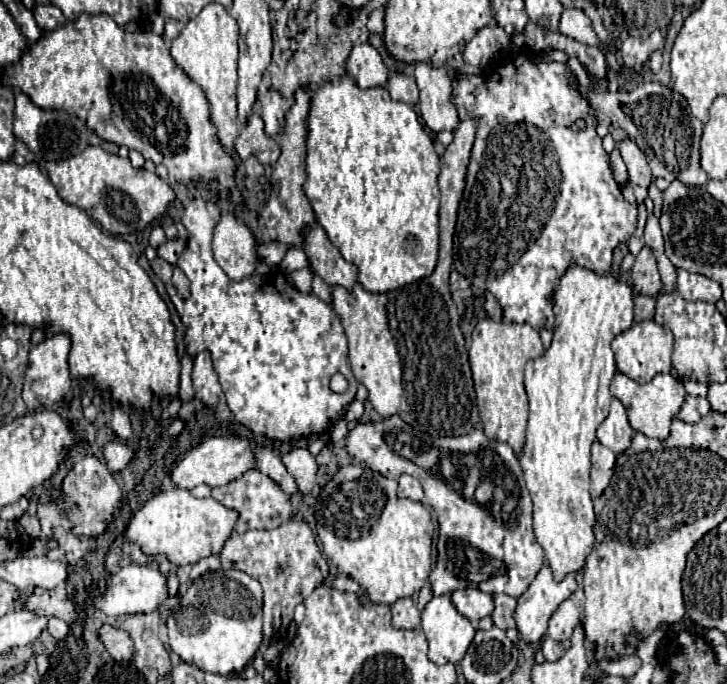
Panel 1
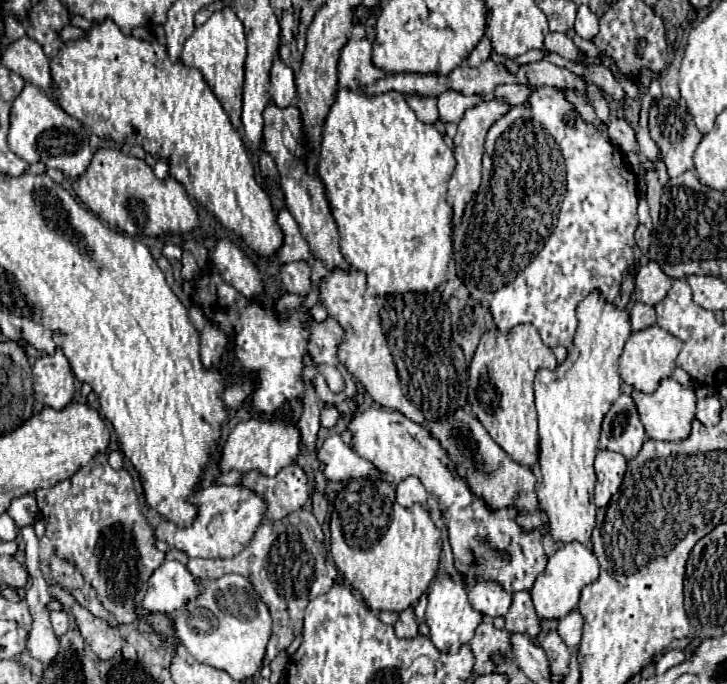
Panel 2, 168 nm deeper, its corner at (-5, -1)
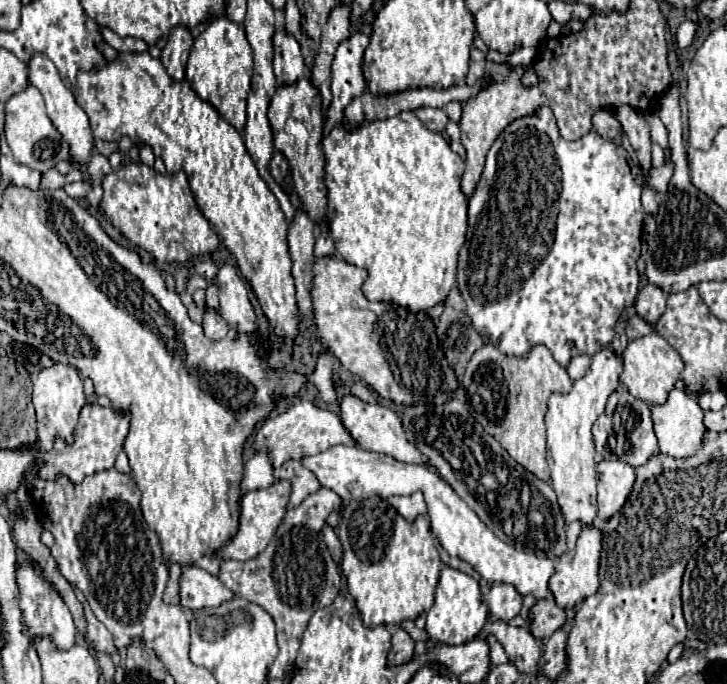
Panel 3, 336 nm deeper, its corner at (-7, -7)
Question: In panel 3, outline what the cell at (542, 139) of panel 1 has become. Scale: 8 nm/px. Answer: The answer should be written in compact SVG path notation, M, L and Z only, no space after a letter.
M540 106L536 114L532 116L522 116L514 120L510 126L502 130L502 134L496 138L492 144L488 156L486 156L486 166L482 172L482 178L470 196L470 214L468 214L468 234L466 242L460 248L458 254L458 288L462 292L462 298L466 300L466 312L474 322L474 328L486 336L490 342L498 344L498 348L504 354L512 356L526 356L532 346L544 344L552 356L556 358L558 364L566 366L572 356L578 354L588 354L592 356L598 352L602 346L610 344L614 338L614 326L622 314L622 310L630 304L634 304L636 294L638 294L638 284L640 276L636 270L636 260L640 256L640 232L642 232L642 218L644 210L640 204L640 194L644 188L642 172L632 174L632 168L628 164L628 154L616 146L612 140L604 140L598 136L598 132L592 130L592 134L586 134L584 138L576 142L568 142L558 134L558 126L554 120L554 114L548 106Z

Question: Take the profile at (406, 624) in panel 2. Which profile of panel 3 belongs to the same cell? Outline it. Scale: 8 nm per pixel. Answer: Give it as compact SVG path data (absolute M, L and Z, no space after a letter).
M398 628L392 634L392 648L390 648L390 664L404 664L408 660L412 660L414 656L414 640L410 638L410 634L402 628Z

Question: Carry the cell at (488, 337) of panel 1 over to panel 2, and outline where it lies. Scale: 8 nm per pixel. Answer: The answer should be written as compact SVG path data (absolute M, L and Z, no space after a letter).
M520 324L508 334L490 330L480 338L468 368L468 402L492 438L522 466L538 462L538 424L534 408L534 376L540 368L556 370L554 352L544 346L532 324Z

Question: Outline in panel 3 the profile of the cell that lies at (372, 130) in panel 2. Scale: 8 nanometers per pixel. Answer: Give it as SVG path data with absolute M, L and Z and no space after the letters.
M400 112L394 118L386 120L374 120L374 122L362 122L354 128L346 126L344 122L336 126L324 140L322 140L324 156L326 156L326 186L328 186L328 220L330 220L330 236L334 240L336 252L348 262L358 268L368 270L368 280L364 282L362 290L368 300L384 300L384 302L394 302L404 308L410 308L414 312L434 308L438 302L446 300L448 292L452 286L456 286L456 264L458 264L458 250L464 244L466 238L466 208L468 200L460 192L460 178L462 178L462 158L450 150L448 142L442 138L442 134L428 130L416 116L414 112Z

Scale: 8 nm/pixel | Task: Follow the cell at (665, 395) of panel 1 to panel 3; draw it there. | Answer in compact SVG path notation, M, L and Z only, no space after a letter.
M672 390L668 400L664 404L654 404L650 406L652 420L654 420L654 432L658 438L658 446L662 454L674 456L674 458L686 458L692 456L700 448L700 440L704 434L704 424L702 424L702 408L698 406L696 398L688 396L682 390Z

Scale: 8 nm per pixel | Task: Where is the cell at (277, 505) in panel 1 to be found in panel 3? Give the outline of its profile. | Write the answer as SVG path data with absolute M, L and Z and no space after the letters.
M288 460L286 466L280 468L280 474L276 474L276 480L288 480L292 484L288 508L296 508L298 504L302 504L302 500L306 496L318 492L318 488L320 488L318 478L296 460Z

